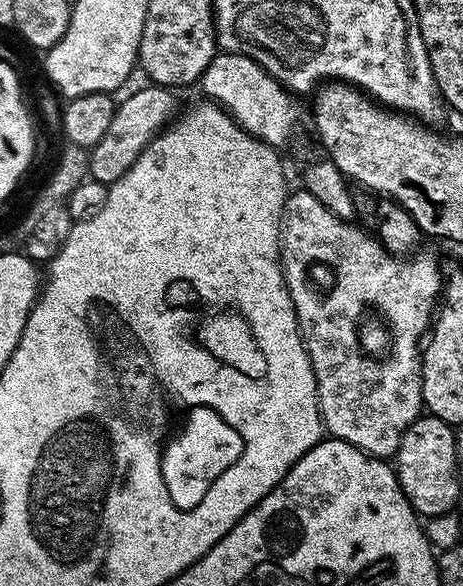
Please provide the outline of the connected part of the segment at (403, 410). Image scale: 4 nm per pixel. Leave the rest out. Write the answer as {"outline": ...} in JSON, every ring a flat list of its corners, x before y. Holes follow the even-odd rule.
{"outline":[[304,188,288,193,287,208,283,211,283,225,279,236,279,260,283,267,283,284,287,287,287,293,291,296,291,303,295,309,295,319,299,325,299,335,303,338,303,347,307,349,307,358,311,361,311,367,315,373,317,384,317,396,319,397,319,417,323,419,324,431,330,437,339,438,342,442,348,442,358,450,364,450,375,458,390,459,399,451,401,436,413,420,417,420,425,410,423,405,423,375,421,373,421,343,428,333,433,322,433,306,431,301,436,301,437,295,444,288,445,274,439,271,439,262,431,254,416,253,414,256,396,256,391,254,380,244,378,238,372,236,363,227,354,221,339,219,331,211,327,211,321,201,311,195],[366,306,376,306,380,310,382,321,390,331,390,349,385,356,368,356,359,347,359,326,364,317,363,309]]}

